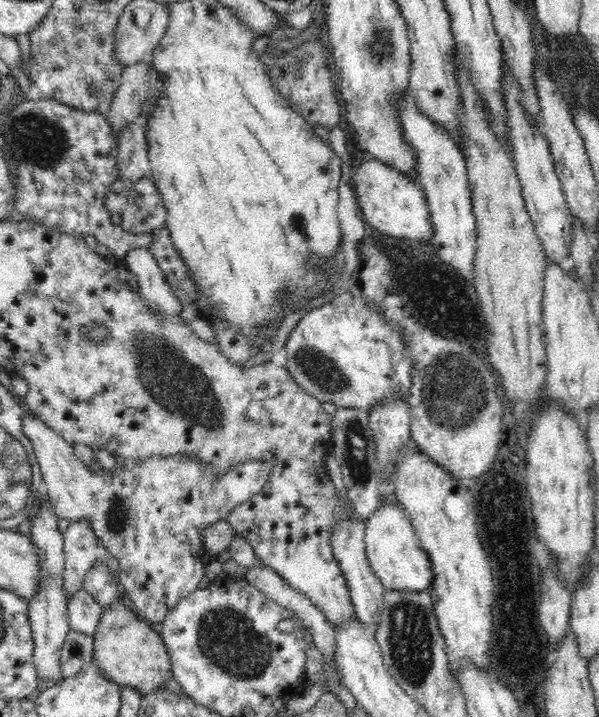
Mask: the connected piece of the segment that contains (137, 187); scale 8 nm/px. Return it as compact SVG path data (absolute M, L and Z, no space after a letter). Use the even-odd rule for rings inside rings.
M152 178L133 184L128 205L121 214L121 226L131 234L150 233L166 225L167 211Z

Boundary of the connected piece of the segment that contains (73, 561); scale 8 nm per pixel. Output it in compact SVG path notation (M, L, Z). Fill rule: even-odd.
M72 521L63 534L64 591L66 600L83 588L84 577L100 554L96 533L90 529L90 521Z

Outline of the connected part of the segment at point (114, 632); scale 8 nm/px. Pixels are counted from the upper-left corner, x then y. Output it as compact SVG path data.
M114 601L103 609L100 622L93 634L94 656L91 664L96 666L100 676L120 686L139 691L141 697L166 689L166 682L172 680L170 655L162 637L142 620L126 601Z

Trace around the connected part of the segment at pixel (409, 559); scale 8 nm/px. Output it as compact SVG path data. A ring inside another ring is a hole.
M399 504L382 505L366 519L365 551L369 563L385 589L423 591L433 585L433 572L428 553L422 550L412 521Z

